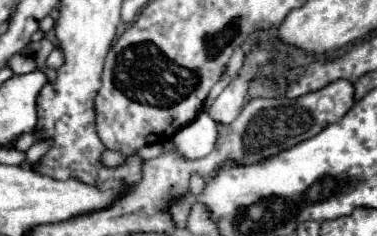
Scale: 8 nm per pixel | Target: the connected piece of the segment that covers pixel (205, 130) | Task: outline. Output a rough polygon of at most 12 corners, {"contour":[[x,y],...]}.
{"contour":[[205,111],[171,137],[189,161],[209,155],[217,123]]}

